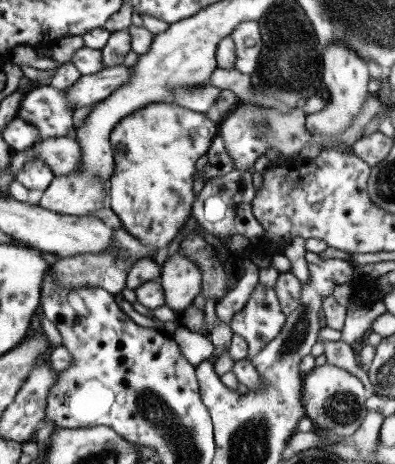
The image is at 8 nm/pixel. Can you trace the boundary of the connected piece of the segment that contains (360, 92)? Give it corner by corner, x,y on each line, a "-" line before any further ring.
333,41
327,47
323,47
320,60
323,84
327,88
327,100
318,112
304,115
304,122
315,133
343,134
369,95
367,92
367,82
370,78
368,68
366,62
357,53
353,53
353,49
349,49
343,41

